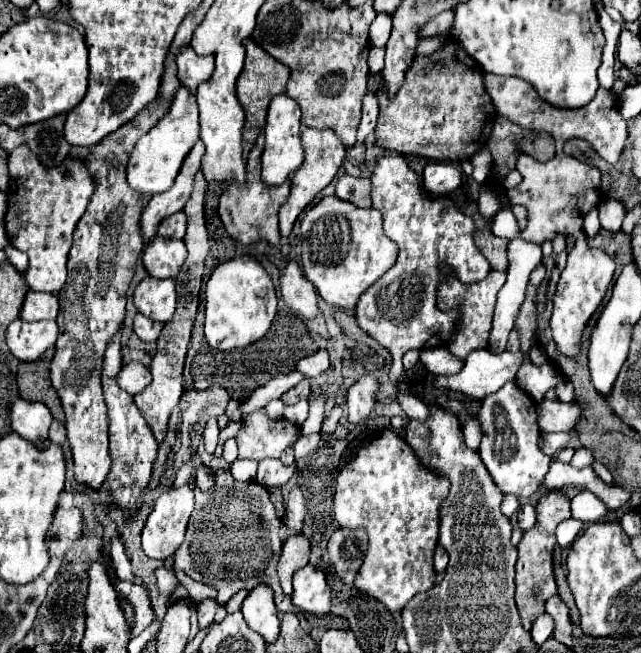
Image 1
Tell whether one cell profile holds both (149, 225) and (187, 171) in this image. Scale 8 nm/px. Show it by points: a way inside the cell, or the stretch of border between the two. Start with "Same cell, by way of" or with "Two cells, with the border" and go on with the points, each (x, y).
Same cell, by way of (150, 217), (169, 196)

